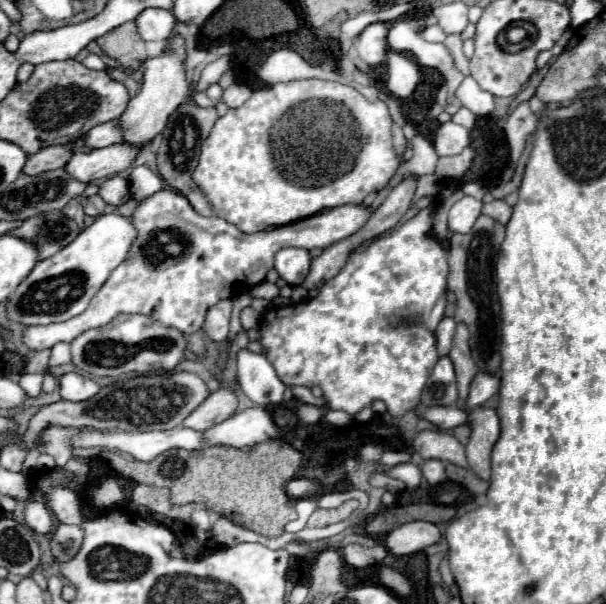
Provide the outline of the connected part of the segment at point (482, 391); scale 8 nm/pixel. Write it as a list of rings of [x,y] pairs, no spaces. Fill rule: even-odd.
[[[478,372],[476,378],[472,380],[470,386],[470,396],[468,396],[468,406],[476,408],[482,406],[488,398],[492,398],[500,388],[500,378],[496,374],[488,372]]]

